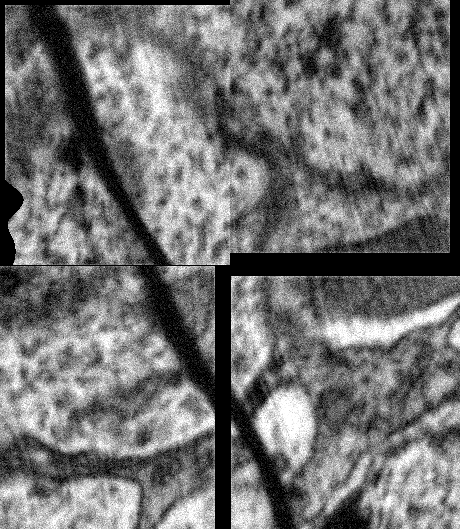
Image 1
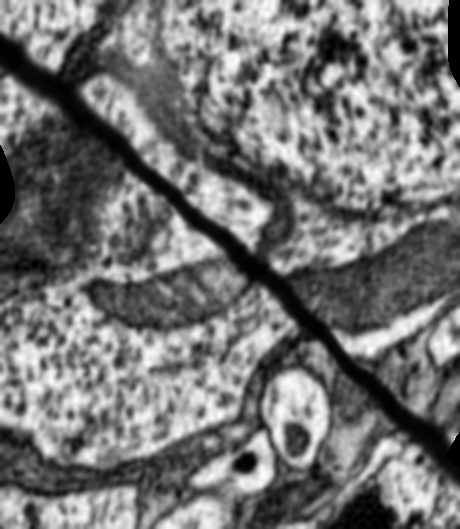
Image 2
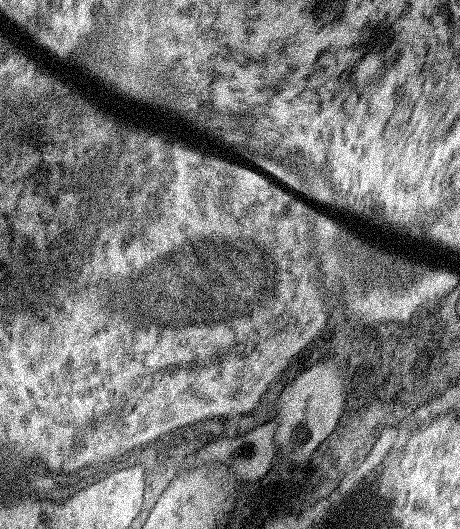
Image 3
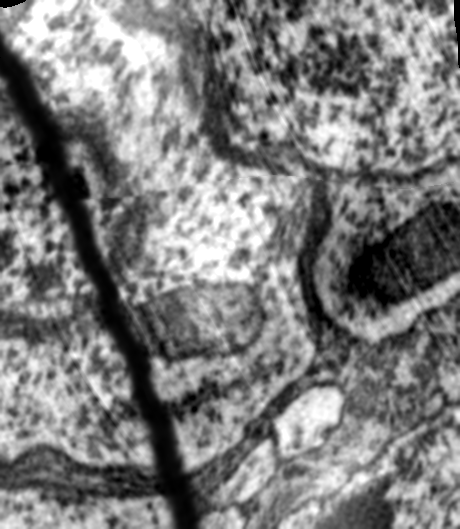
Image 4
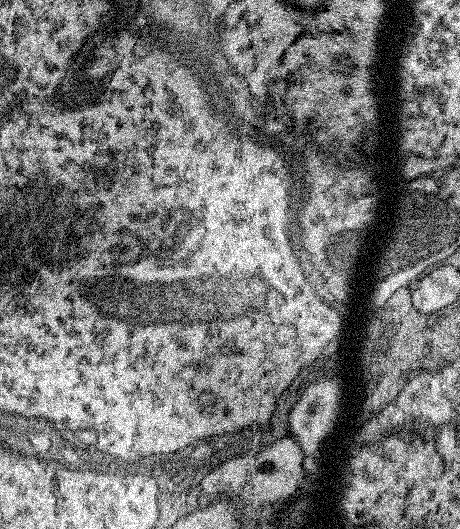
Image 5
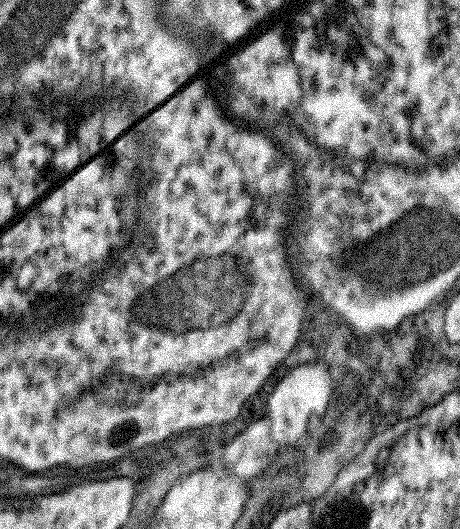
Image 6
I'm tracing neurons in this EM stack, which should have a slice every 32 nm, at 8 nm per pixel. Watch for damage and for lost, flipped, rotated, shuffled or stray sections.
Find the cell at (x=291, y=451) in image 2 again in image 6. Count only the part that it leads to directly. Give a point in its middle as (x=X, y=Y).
(x=304, y=393)

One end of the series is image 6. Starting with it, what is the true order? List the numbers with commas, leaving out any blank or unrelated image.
6, 4, 1, 3, 2, 5

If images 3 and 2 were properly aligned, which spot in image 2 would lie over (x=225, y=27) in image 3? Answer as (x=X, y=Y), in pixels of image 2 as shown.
(x=219, y=7)

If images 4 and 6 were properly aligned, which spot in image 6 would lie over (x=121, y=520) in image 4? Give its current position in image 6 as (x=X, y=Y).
(x=61, y=516)

